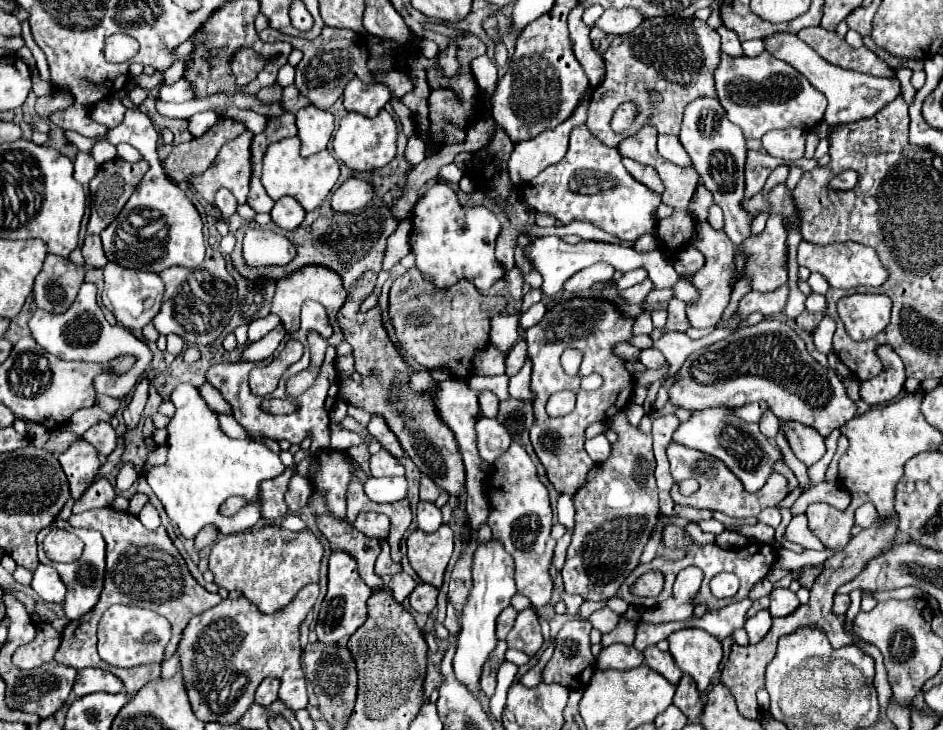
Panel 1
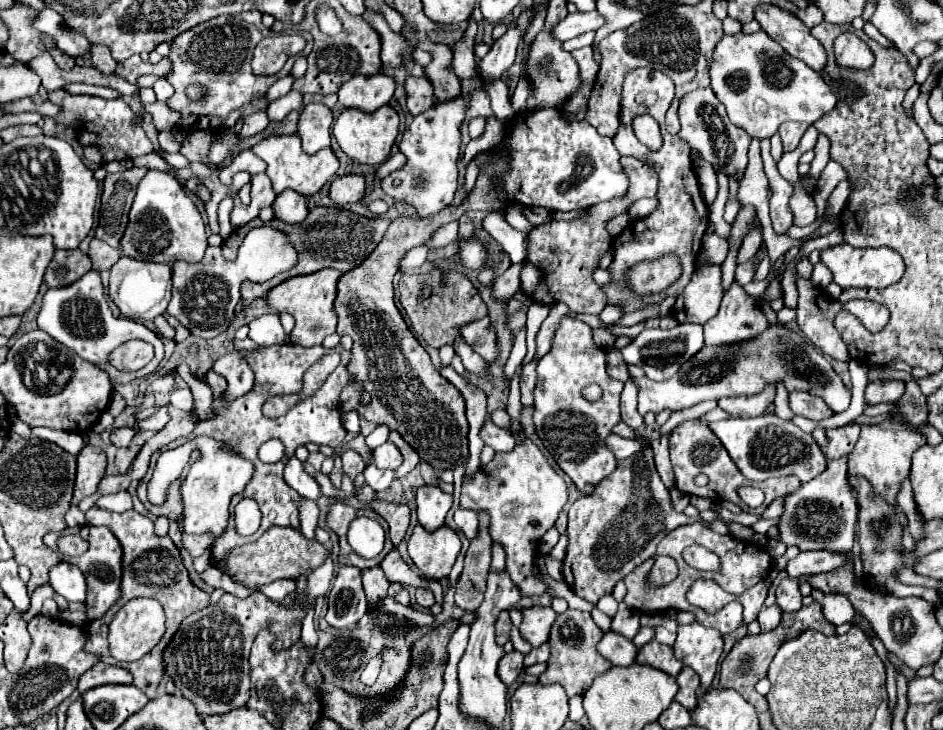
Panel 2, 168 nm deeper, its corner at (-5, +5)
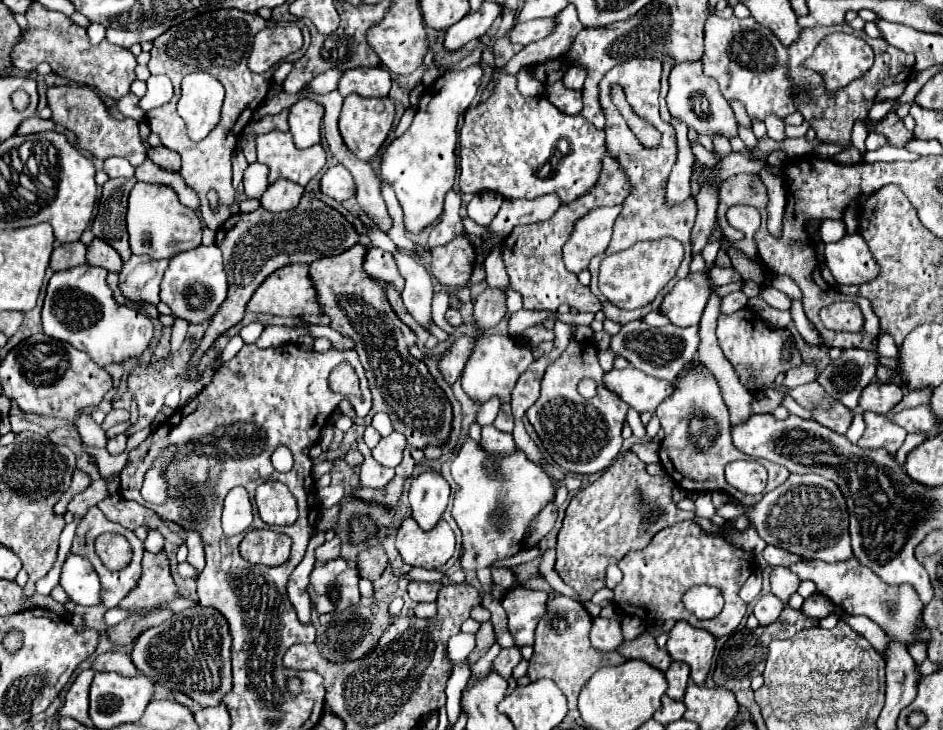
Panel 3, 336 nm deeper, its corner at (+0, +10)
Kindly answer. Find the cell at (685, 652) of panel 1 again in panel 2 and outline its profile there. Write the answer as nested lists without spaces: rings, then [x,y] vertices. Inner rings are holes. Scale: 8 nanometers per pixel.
[[[692,623],[678,627],[674,655],[686,667],[692,667],[700,675],[702,687],[708,689],[716,675],[722,647],[724,647],[722,635],[716,629],[708,629],[702,627],[700,623]]]

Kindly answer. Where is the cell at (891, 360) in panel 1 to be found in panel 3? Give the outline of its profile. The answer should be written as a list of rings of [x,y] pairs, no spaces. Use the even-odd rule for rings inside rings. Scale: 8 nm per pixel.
[[[871,382],[859,398],[859,406],[867,412],[889,414],[903,398],[903,390],[893,382]]]

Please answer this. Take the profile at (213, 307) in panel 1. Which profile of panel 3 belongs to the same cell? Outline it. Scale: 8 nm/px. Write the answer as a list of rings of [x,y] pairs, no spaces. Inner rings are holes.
[[[199,246],[191,252],[181,252],[171,258],[161,282],[161,300],[173,310],[173,316],[191,324],[209,322],[223,298],[227,298],[227,284],[217,246]]]

